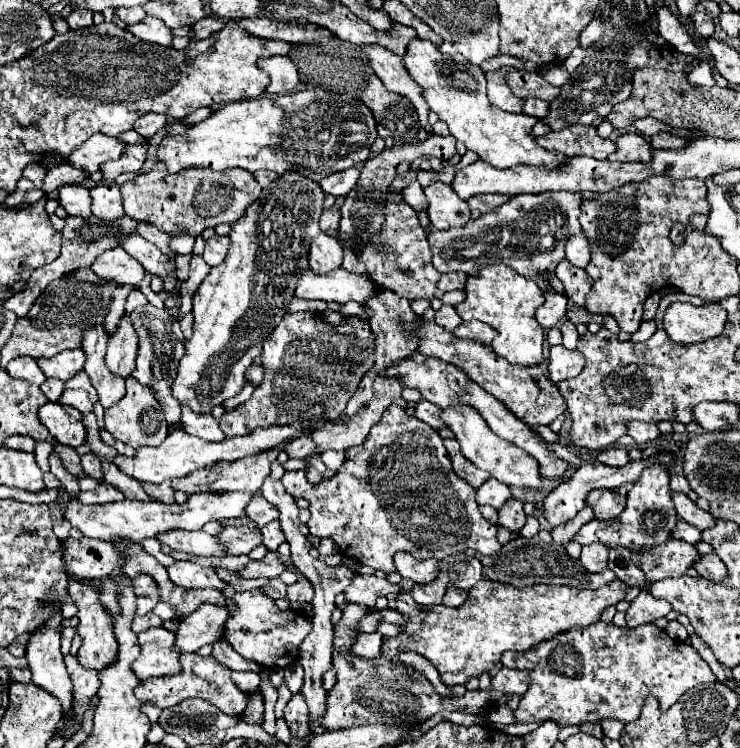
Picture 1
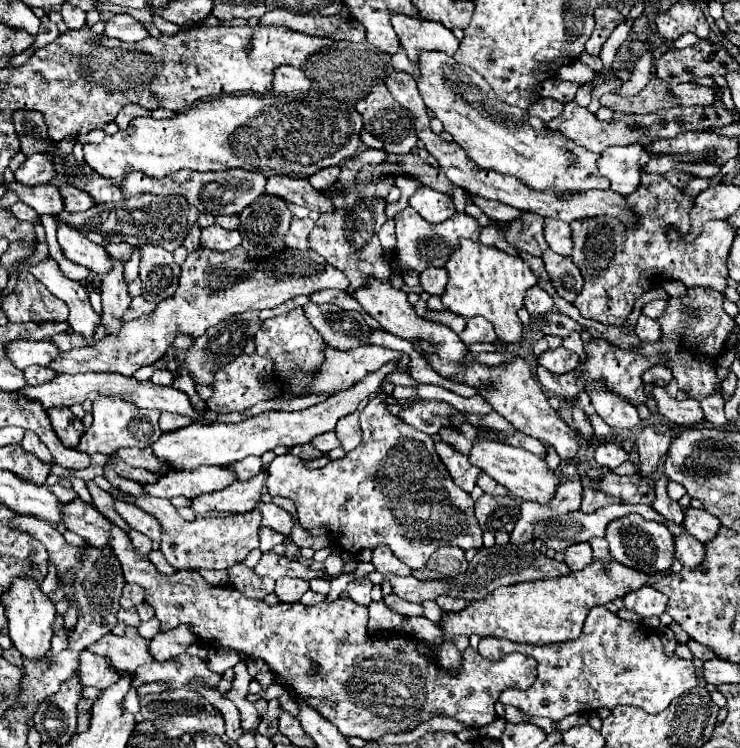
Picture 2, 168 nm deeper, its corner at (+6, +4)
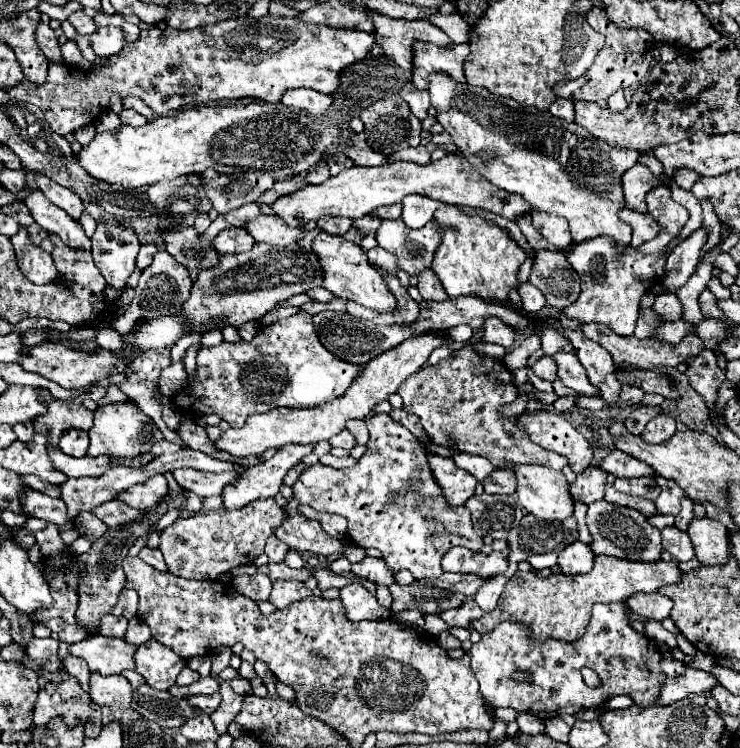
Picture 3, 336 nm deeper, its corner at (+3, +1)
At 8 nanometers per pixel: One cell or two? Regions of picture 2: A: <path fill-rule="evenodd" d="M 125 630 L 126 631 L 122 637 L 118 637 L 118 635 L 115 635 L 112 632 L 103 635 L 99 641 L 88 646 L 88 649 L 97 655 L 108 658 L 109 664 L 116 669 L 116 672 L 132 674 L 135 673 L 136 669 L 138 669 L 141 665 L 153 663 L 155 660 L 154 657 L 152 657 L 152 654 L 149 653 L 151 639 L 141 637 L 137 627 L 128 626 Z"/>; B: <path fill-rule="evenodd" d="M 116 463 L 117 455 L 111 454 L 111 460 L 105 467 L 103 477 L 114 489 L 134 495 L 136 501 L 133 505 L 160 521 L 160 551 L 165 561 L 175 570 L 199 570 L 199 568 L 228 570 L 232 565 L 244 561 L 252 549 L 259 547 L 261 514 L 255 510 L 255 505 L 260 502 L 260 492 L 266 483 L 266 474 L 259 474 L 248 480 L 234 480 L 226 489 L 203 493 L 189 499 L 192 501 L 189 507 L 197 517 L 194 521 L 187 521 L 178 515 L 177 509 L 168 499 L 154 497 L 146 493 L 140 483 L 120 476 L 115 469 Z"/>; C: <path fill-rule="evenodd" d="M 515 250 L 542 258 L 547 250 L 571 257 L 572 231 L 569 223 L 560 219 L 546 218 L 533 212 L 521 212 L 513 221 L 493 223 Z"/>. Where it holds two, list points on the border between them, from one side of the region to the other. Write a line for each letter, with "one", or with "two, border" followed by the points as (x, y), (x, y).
A: one
B: two, border (254, 510), (233, 514), (197, 516)
C: two, border (547, 218), (543, 223), (543, 236), (549, 249)

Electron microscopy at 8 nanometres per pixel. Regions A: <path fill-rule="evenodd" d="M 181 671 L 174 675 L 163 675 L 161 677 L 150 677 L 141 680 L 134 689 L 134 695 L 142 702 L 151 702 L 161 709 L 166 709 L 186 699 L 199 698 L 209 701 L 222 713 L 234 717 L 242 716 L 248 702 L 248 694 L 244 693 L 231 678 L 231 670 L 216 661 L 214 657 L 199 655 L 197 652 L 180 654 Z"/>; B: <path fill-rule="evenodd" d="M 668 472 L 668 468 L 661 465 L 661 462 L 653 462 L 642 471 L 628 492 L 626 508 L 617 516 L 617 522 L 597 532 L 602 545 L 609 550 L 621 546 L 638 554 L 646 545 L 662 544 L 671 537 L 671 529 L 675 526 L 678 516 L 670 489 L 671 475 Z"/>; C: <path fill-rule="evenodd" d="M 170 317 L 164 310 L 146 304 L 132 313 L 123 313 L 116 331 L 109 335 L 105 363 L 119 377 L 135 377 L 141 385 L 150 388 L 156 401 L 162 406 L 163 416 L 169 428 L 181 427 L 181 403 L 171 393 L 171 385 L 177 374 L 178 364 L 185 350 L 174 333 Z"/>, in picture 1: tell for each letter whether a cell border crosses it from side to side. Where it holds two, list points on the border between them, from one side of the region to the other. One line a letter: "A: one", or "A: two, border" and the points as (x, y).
A: one
B: one
C: two, border (130, 314), (133, 329), (138, 337), (132, 375)

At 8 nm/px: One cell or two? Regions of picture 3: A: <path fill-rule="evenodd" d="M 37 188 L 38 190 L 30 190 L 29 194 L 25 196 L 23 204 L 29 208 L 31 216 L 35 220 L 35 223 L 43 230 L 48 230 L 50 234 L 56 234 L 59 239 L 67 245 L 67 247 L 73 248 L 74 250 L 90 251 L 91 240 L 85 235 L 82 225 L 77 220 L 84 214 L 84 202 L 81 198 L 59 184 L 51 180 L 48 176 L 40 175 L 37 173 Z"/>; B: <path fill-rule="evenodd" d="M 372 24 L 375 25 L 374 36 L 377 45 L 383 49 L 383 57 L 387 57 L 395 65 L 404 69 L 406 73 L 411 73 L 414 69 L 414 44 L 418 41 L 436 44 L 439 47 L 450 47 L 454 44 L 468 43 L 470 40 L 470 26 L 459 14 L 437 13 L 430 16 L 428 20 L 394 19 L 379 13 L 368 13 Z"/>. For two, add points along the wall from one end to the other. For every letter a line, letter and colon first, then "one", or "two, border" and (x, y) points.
A: two, border (38, 190), (68, 215), (76, 219)
B: two, border (427, 20), (436, 25), (454, 43)

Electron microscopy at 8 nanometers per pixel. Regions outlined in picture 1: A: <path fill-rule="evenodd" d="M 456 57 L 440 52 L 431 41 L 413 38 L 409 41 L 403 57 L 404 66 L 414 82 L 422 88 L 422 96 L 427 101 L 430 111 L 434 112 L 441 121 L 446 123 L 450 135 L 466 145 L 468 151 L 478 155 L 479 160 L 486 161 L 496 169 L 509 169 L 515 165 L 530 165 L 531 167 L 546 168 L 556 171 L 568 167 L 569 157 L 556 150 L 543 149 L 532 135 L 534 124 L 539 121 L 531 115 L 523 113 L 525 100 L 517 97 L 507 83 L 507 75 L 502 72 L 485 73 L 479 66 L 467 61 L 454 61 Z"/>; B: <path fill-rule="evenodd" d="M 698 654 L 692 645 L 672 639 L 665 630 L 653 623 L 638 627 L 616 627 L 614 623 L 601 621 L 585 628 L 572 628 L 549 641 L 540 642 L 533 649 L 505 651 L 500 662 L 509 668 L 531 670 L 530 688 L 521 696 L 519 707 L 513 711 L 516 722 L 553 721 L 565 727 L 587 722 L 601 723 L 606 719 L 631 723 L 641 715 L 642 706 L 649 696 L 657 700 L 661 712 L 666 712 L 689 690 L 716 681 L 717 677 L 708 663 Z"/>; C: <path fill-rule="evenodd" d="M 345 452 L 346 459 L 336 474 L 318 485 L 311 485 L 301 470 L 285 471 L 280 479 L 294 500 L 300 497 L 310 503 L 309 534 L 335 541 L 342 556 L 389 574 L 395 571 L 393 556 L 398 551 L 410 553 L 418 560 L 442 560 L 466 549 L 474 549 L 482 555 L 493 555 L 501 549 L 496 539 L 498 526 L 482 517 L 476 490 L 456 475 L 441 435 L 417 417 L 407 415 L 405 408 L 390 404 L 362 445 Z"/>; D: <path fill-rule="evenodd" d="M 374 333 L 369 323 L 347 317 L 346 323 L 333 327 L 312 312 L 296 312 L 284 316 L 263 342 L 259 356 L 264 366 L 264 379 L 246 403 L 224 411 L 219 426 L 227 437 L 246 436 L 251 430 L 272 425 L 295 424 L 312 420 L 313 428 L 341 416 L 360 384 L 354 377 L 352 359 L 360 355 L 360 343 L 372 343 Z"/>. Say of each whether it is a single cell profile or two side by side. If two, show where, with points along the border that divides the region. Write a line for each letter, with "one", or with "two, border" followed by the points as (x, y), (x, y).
A: two, border (485, 73), (487, 98), (495, 106), (506, 111), (522, 112)
B: one
C: one
D: one

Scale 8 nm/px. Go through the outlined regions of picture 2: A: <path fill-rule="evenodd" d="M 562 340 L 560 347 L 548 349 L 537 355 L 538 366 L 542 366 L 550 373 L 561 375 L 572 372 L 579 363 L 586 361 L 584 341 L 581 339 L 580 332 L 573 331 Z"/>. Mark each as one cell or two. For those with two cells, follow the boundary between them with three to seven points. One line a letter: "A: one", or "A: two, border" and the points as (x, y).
A: two, border (561, 346), (572, 350), (579, 357), (580, 362)

